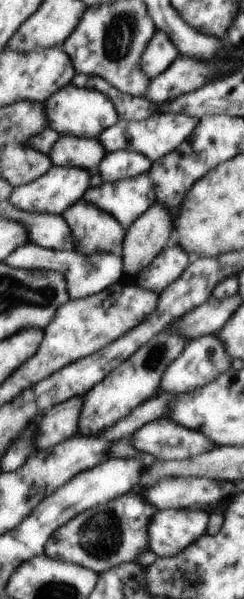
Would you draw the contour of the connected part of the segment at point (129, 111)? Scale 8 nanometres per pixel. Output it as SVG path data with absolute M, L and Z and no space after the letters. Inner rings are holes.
M75 73L70 81L74 86L98 90L104 94L113 104L118 112L118 119L122 120L144 120L155 111L151 102L143 96L130 96L117 91L107 80L97 76L88 76Z

